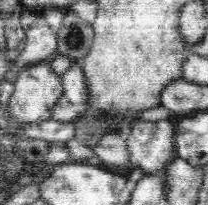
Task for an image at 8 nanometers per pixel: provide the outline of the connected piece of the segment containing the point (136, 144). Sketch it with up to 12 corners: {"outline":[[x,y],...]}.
{"outline":[[170,120],[133,123],[125,134],[136,174],[175,157]]}

